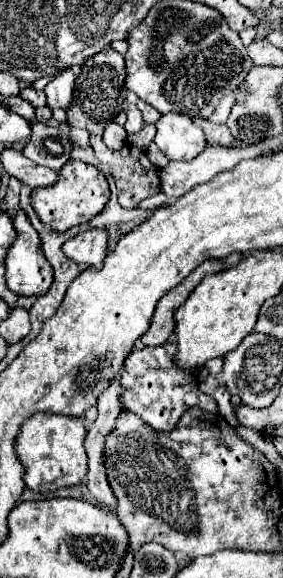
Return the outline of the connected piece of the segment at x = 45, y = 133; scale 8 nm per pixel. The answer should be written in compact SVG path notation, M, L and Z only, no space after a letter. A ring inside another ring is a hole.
M36 123L32 125L32 137L22 153L34 163L60 171L70 161L72 143L62 127L52 123Z

